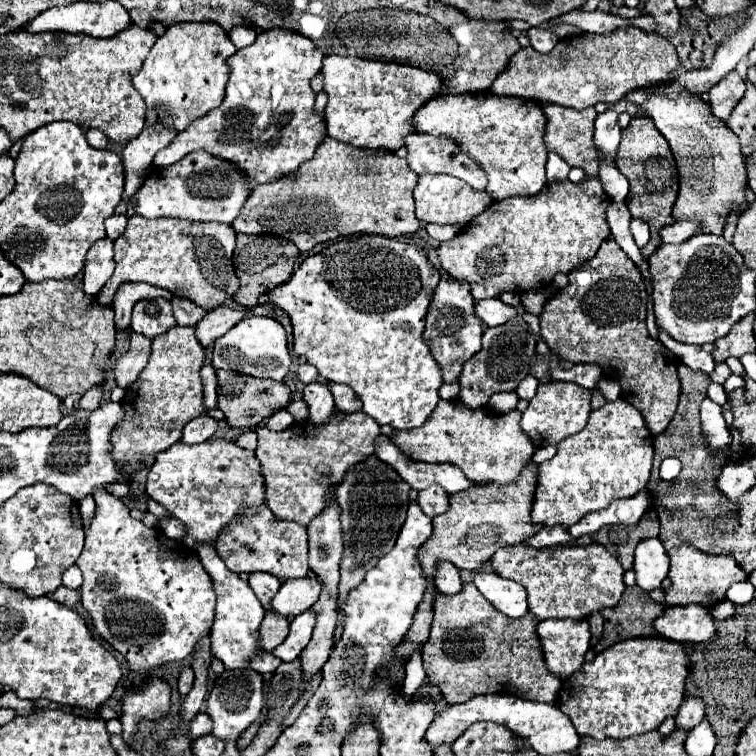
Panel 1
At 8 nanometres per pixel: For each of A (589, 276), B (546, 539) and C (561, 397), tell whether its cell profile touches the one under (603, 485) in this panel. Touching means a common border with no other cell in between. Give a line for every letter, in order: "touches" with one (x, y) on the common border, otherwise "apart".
A: touches (640, 415)
B: touches (555, 526)
C: touches (577, 431)

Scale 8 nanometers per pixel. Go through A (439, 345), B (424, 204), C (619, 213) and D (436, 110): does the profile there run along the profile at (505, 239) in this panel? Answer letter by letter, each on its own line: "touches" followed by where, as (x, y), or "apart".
A: touches (466, 283)
B: touches (478, 214)
C: touches (606, 219)
D: touches (519, 195)

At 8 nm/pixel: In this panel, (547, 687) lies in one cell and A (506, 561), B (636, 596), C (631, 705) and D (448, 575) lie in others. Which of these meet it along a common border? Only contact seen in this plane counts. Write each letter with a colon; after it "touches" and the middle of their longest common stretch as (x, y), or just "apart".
A: touches (534, 616)
B: apart
C: touches (558, 692)
D: touches (450, 594)

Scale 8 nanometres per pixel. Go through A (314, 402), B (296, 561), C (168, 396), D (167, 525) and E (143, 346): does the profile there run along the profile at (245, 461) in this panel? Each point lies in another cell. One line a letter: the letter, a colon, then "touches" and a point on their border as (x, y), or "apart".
A: apart
B: touches (236, 518)
C: touches (166, 448)
D: touches (182, 525)
E: apart

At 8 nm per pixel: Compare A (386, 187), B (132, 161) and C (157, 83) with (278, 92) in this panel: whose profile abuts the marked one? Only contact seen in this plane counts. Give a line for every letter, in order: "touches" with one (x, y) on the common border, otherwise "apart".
A: touches (296, 168)
B: touches (165, 147)
C: touches (222, 98)

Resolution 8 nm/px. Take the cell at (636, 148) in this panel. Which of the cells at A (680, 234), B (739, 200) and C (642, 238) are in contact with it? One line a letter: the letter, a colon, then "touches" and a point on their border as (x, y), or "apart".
A: touches (661, 229)
B: touches (674, 161)
C: touches (648, 227)

